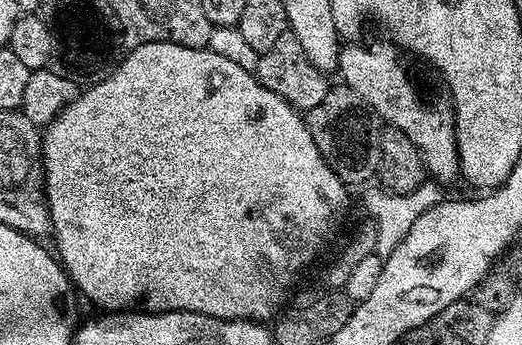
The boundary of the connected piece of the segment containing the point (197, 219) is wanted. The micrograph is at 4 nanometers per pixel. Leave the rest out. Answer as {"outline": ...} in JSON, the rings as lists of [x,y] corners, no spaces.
{"outline":[[[171,42],[140,44],[140,48],[136,48],[127,56],[107,78],[87,85],[79,93],[78,98],[72,100],[72,104],[65,106],[50,121],[49,126],[45,127],[42,134],[42,167],[46,173],[46,203],[50,209],[52,239],[54,238],[55,244],[58,245],[56,257],[61,262],[62,269],[65,270],[66,277],[70,279],[73,289],[78,294],[88,297],[94,302],[95,307],[106,312],[130,312],[135,308],[141,308],[146,312],[163,314],[169,310],[183,310],[213,318],[248,318],[252,322],[265,323],[267,320],[273,319],[287,305],[287,303],[285,304],[286,293],[289,292],[290,285],[297,280],[298,273],[309,264],[310,258],[316,257],[321,252],[322,245],[333,236],[334,221],[341,216],[342,209],[346,206],[346,193],[348,193],[346,183],[340,180],[340,176],[336,176],[336,172],[332,172],[332,168],[324,160],[324,156],[320,156],[320,148],[316,148],[316,140],[312,140],[312,132],[308,132],[306,119],[299,111],[289,106],[280,96],[276,96],[276,92],[268,92],[268,88],[264,88],[264,84],[260,84],[253,73],[240,68],[235,61],[228,60],[226,56],[220,56],[219,53],[209,48],[205,50],[184,48],[184,44],[172,44]]]}

